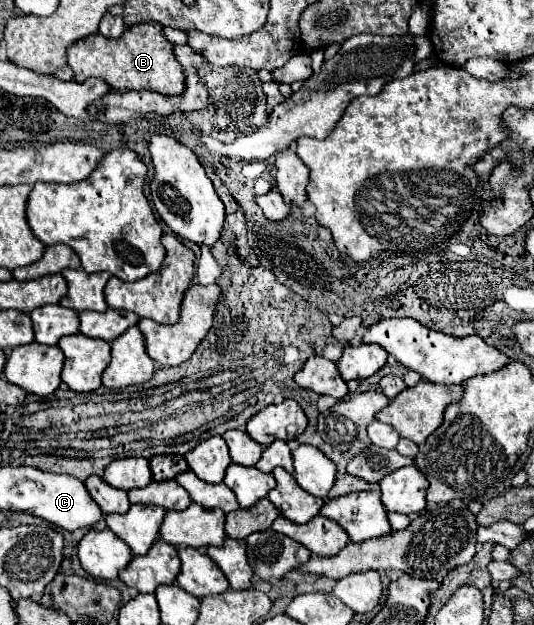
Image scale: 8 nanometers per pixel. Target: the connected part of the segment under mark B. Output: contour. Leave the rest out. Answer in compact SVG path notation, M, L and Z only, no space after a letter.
M139 23L123 31L119 39L107 39L93 33L67 47L67 59L73 69L75 81L99 77L107 81L115 91L149 89L163 95L181 95L185 91L185 73L175 59L173 43L163 35L163 25Z

